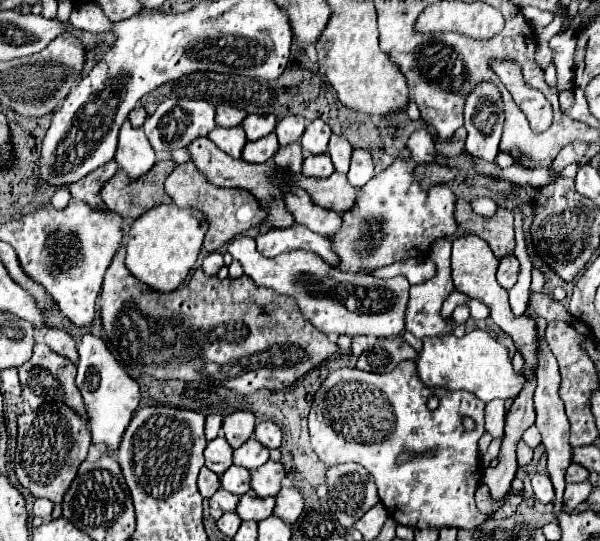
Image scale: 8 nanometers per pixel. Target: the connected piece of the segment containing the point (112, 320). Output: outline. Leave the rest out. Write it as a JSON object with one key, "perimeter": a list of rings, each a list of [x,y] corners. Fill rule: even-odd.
{"perimeter":[[[120,245],[116,251],[102,285],[100,299],[100,317],[104,323],[106,337],[116,351],[120,363],[124,363],[126,371],[136,377],[146,373],[154,379],[182,379],[182,381],[214,381],[238,395],[250,395],[258,389],[282,391],[290,387],[296,379],[306,375],[310,369],[318,367],[326,359],[330,359],[338,347],[330,343],[330,339],[316,331],[296,309],[290,297],[278,297],[268,289],[262,289],[250,281],[250,277],[242,275],[238,279],[226,277],[206,277],[202,269],[196,269],[190,281],[180,285],[172,293],[158,293],[138,281],[124,265],[126,247]]]}

